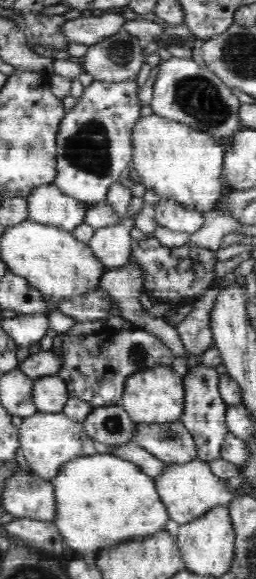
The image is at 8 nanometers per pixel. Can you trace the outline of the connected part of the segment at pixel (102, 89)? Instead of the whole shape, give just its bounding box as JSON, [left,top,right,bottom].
[54,81,141,205]

